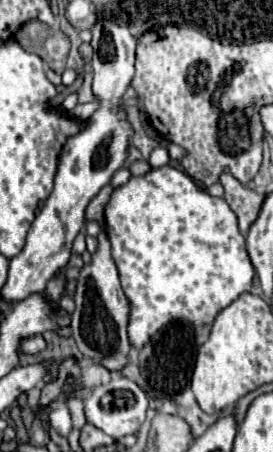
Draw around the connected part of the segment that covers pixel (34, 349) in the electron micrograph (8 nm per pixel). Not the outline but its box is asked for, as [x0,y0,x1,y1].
[20,333,46,355]

